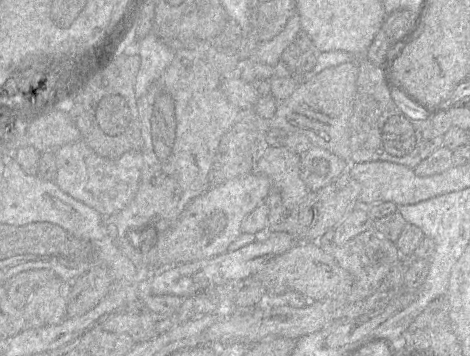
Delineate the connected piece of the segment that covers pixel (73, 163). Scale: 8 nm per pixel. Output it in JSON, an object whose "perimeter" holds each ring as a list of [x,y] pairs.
{"perimeter":[[[84,141],[65,144],[55,150],[57,174],[55,183],[74,199],[108,217],[123,210],[135,197],[143,169],[141,152],[127,152],[118,159],[106,159],[95,153]]]}

